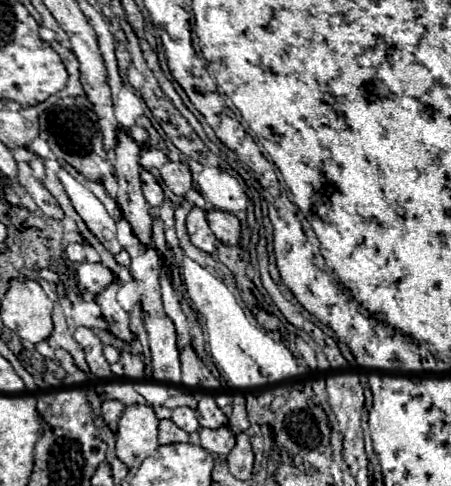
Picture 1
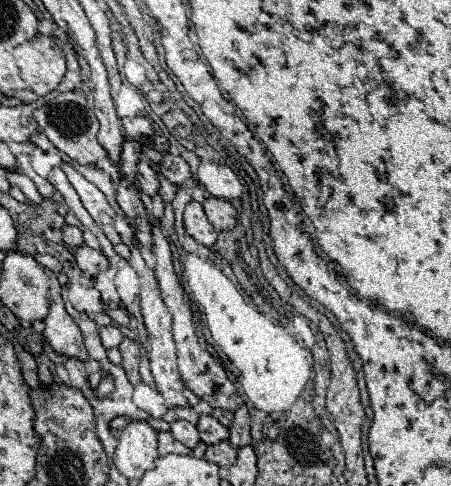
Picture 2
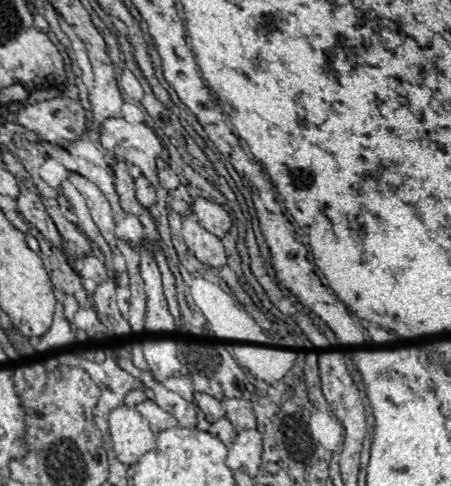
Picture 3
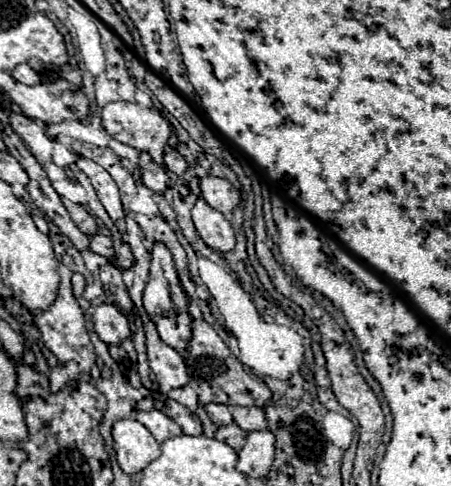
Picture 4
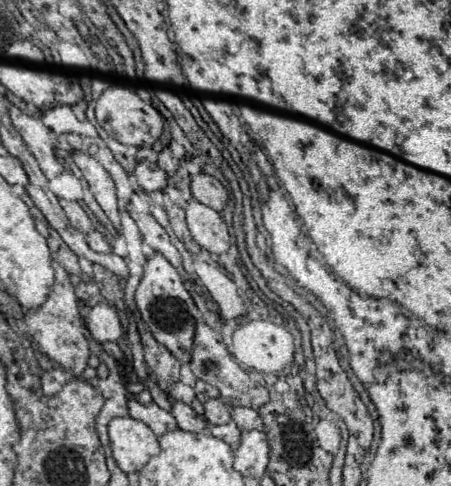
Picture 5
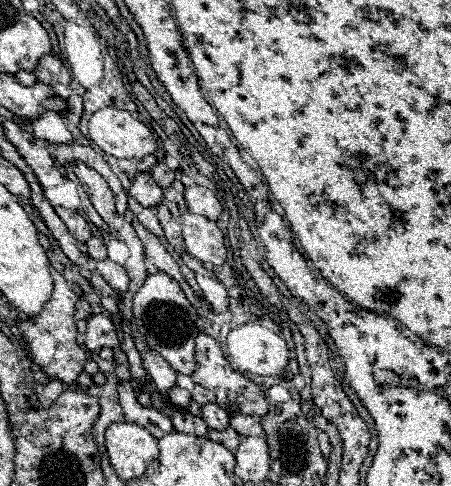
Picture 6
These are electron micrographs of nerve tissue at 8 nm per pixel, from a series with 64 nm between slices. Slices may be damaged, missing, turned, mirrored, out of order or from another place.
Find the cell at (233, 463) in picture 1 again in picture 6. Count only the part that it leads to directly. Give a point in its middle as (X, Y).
(252, 462)

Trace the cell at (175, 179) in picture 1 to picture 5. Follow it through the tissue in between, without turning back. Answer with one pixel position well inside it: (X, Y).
(170, 164)

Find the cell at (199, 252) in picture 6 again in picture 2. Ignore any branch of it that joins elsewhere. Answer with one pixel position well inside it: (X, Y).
(196, 224)

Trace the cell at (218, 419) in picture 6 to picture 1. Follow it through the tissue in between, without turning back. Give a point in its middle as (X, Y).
(209, 413)

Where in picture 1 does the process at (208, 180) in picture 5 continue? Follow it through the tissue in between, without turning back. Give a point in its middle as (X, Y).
(226, 227)

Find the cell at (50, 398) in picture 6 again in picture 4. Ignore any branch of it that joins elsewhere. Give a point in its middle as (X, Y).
(58, 378)

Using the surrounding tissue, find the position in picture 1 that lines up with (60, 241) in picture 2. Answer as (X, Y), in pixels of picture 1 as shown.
(61, 256)

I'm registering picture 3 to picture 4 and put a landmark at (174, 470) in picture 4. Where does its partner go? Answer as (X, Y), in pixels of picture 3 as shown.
(169, 459)

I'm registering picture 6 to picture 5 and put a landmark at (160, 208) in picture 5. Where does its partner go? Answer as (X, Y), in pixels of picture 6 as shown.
(157, 218)

